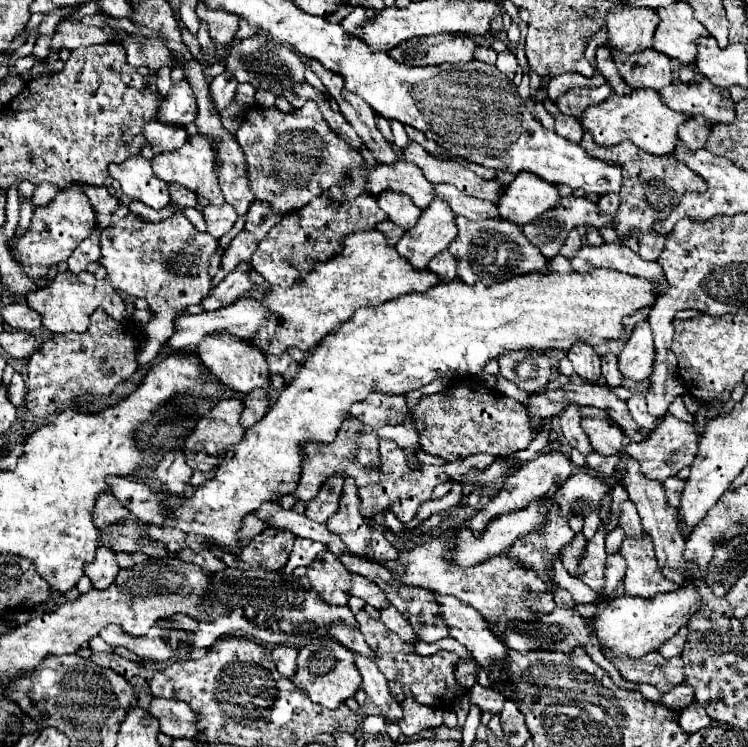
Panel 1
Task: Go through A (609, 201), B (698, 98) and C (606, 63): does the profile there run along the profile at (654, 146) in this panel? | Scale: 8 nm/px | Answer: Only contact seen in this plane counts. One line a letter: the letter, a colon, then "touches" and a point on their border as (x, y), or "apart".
A: apart
B: touches (671, 107)
C: touches (624, 96)

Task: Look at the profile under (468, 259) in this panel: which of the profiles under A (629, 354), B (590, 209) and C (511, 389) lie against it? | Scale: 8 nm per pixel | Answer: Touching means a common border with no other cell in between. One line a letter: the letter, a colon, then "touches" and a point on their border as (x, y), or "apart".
A: apart
B: touches (533, 244)
C: apart

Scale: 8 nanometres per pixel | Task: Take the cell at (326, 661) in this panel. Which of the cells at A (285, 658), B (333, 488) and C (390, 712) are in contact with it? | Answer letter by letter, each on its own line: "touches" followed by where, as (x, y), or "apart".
A: touches (296, 664)
B: apart
C: touches (357, 669)

